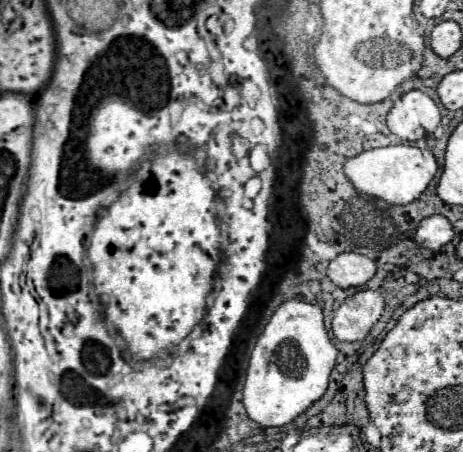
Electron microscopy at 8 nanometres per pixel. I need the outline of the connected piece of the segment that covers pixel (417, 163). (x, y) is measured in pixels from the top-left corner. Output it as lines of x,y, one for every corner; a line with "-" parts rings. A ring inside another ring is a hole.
410,145
370,149
344,163
344,173
348,175
348,179
354,183
358,191
394,205
408,205
416,201
424,193
436,171
438,171
438,161
434,153
430,149
420,149

